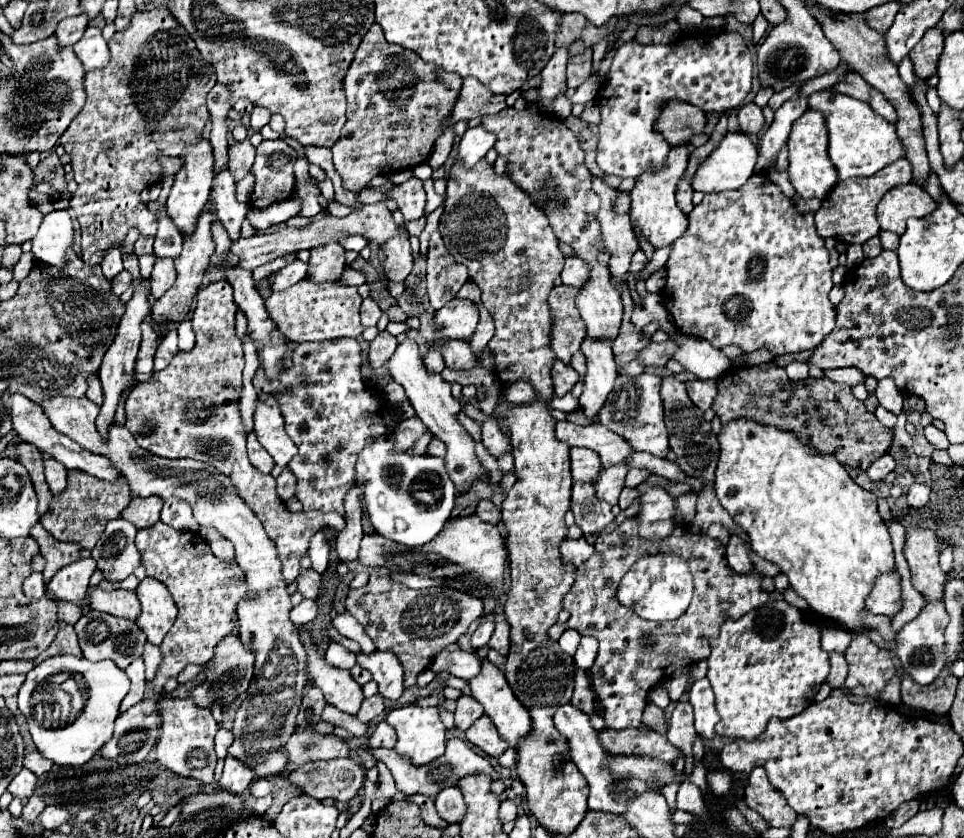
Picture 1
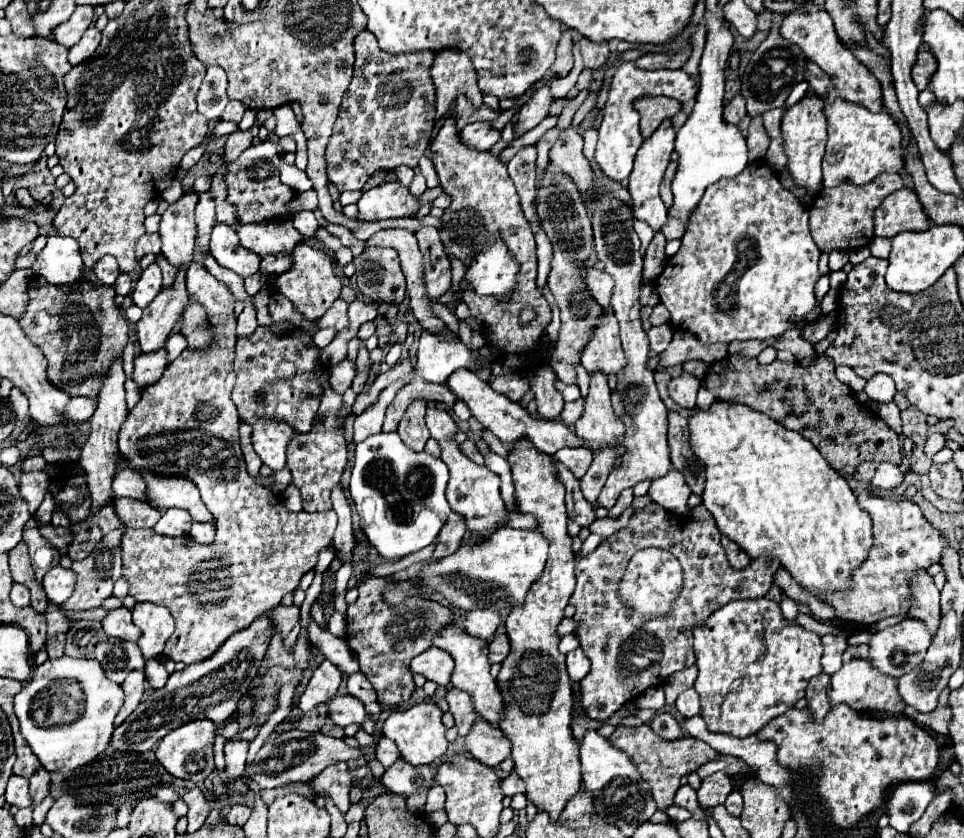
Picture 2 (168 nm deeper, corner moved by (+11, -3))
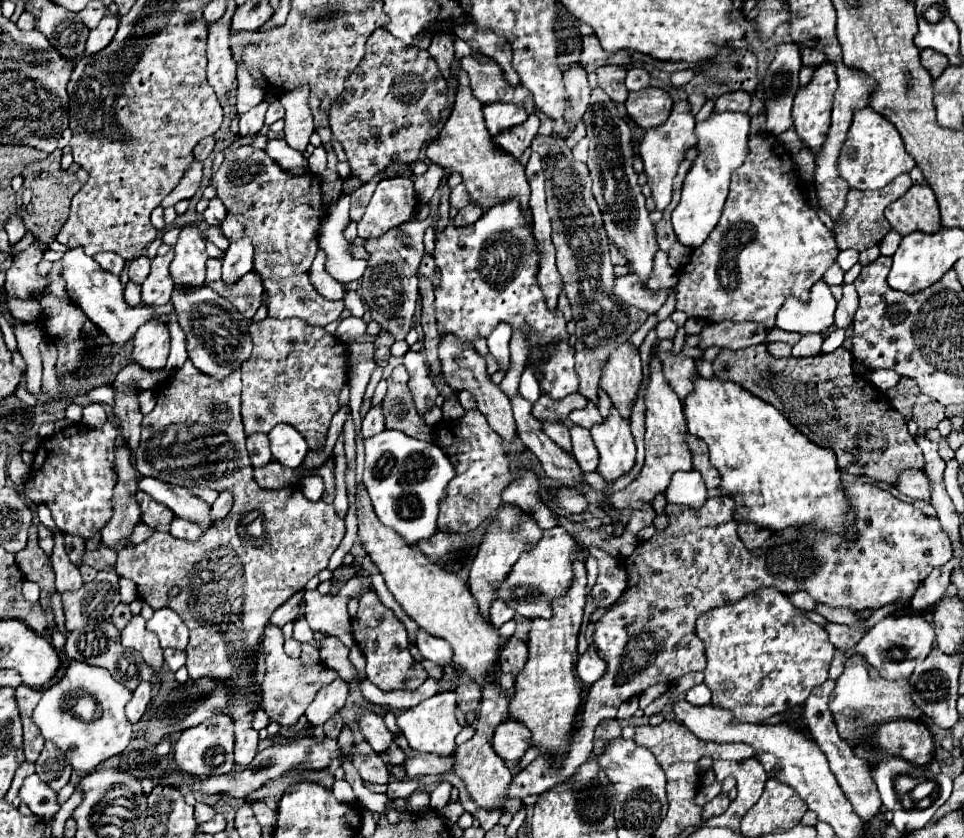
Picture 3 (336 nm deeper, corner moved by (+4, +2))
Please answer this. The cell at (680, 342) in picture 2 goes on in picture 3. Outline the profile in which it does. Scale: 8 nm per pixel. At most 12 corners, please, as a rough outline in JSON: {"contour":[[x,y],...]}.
{"contour":[[721,321],[705,325],[701,349],[745,349],[767,343],[765,325]]}

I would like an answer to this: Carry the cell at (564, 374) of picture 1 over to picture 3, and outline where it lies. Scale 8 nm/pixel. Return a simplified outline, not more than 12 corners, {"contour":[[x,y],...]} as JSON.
{"contour":[[573,393],[561,401],[541,395],[533,403],[539,421],[563,421],[583,409],[587,397]]}

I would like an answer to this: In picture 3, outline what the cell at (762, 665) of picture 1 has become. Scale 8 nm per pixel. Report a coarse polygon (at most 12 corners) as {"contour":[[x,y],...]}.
{"contour":[[771,587],[697,619],[715,707],[761,723],[827,681],[827,631]]}

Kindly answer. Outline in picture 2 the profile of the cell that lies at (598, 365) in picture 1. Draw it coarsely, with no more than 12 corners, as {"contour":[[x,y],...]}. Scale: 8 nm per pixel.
{"contour":[[590,374],[576,434],[598,446],[624,432],[606,374]]}

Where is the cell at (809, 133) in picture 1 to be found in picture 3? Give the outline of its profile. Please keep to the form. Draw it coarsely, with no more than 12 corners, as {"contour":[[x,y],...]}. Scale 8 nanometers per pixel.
{"contour":[[829,61],[797,91],[795,131],[817,153],[831,125],[837,75]]}

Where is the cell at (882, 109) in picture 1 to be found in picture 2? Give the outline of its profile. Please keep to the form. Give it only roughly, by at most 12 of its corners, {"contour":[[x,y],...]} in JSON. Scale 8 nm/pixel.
{"contour":[[806,2],[780,32],[832,78],[828,100],[882,112],[880,82]]}

